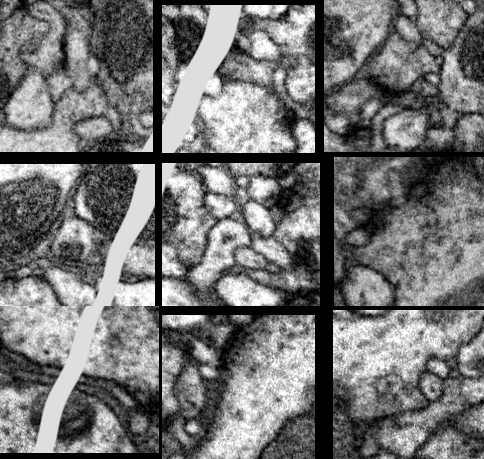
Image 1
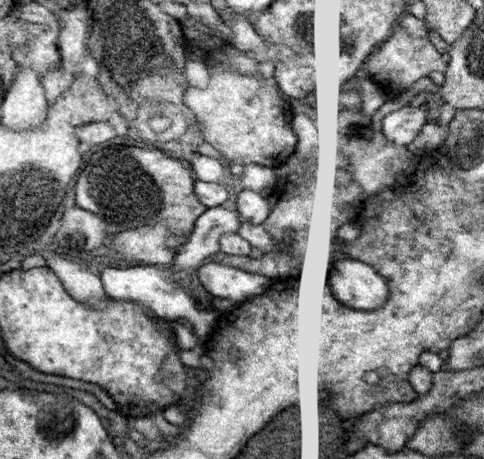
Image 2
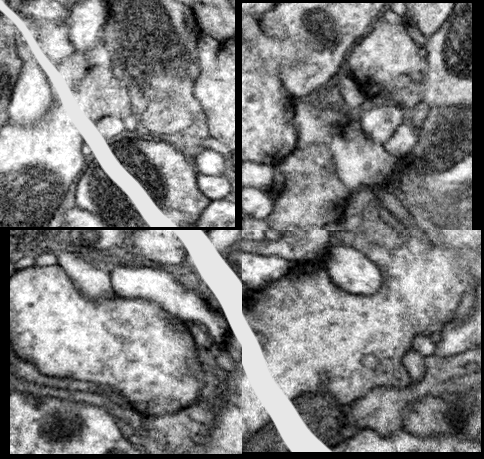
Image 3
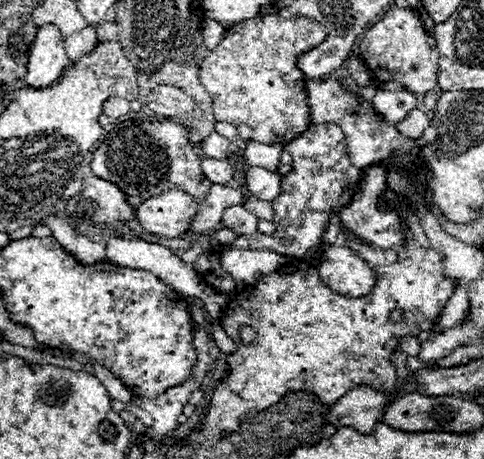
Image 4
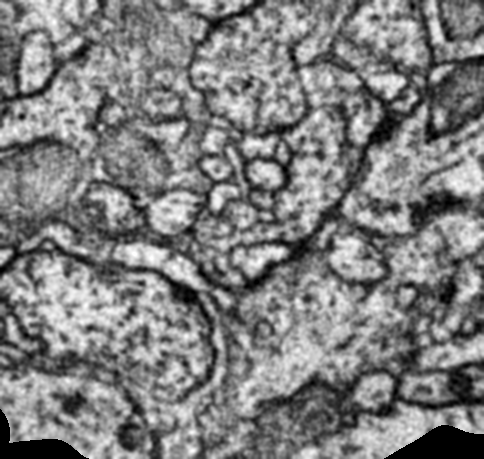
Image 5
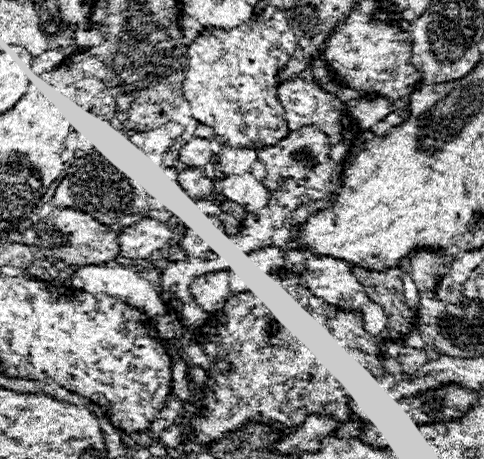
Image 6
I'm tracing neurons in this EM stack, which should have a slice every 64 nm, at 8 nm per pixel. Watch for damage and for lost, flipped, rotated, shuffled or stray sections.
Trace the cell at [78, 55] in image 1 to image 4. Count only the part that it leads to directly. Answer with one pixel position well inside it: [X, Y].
[98, 0]

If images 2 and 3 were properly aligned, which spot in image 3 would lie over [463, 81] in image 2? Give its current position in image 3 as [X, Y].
[440, 78]

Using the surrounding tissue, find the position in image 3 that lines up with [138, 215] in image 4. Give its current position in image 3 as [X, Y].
[140, 241]

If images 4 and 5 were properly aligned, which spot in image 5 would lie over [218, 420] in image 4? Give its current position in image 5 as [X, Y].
[239, 415]

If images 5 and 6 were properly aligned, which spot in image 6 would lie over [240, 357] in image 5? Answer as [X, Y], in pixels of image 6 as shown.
[196, 387]

